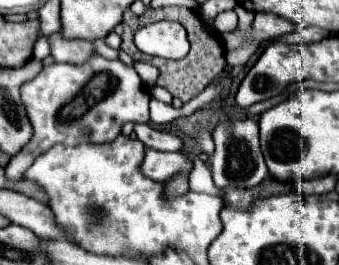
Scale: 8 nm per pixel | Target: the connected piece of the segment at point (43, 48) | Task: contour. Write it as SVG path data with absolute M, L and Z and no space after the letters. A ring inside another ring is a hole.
M39 37L39 39L37 39L37 43L35 43L35 49L33 49L33 57L41 61L41 59L49 57L49 53L51 53L49 37Z

